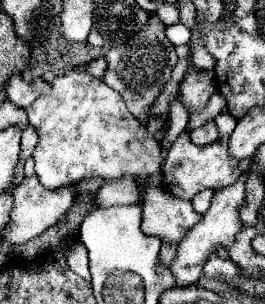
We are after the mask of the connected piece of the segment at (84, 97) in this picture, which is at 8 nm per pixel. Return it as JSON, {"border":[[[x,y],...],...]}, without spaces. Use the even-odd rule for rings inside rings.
{"border":[[[70,71],[56,77],[50,83],[50,91],[40,95],[28,109],[28,123],[38,133],[38,145],[32,153],[36,161],[36,175],[46,189],[60,189],[84,179],[100,177],[102,181],[114,181],[122,177],[132,177],[136,183],[160,173],[162,149],[160,143],[148,133],[148,129],[126,109],[124,99],[104,85],[104,81],[88,75],[86,71]]]}

